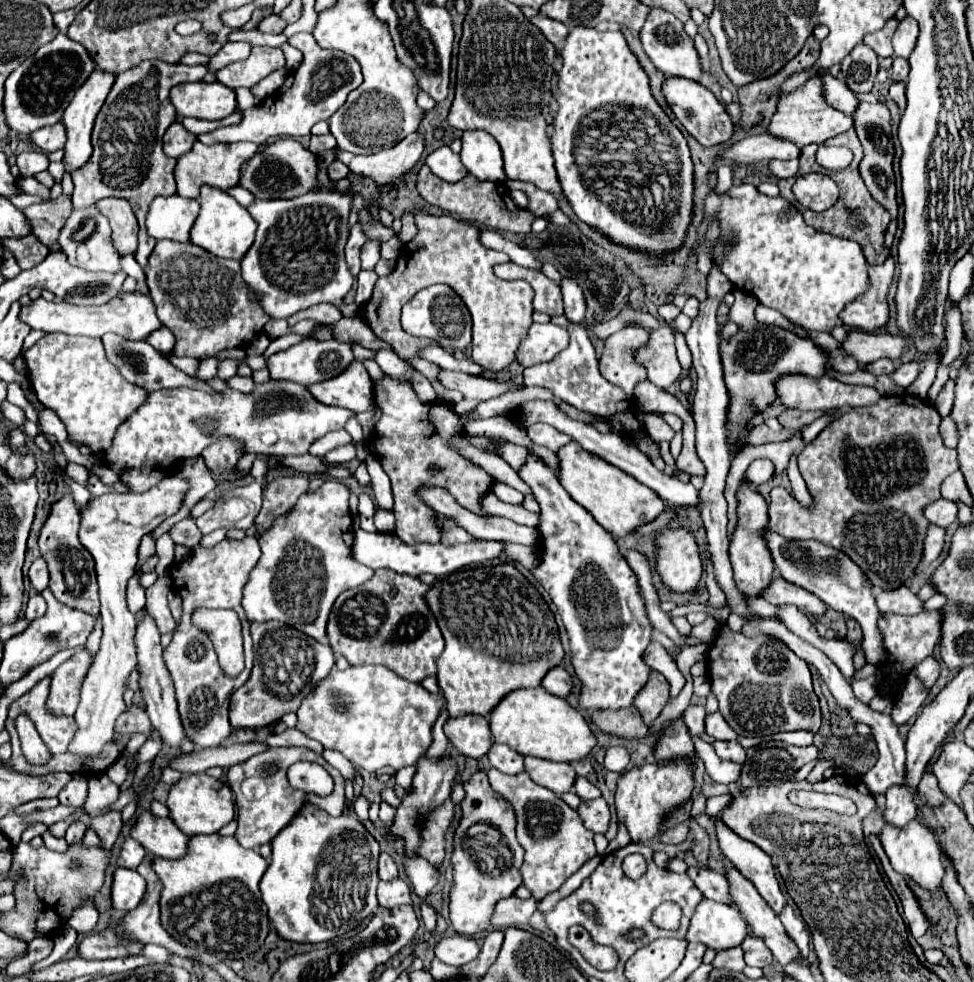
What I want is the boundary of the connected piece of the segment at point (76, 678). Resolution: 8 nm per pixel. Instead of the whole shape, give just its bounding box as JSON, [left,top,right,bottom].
[48,650,92,716]

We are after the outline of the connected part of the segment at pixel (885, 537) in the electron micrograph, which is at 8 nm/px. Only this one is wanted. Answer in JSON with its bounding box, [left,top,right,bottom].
[768,394,958,590]

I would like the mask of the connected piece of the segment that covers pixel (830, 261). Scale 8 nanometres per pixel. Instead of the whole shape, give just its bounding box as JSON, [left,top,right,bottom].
[698,184,870,332]

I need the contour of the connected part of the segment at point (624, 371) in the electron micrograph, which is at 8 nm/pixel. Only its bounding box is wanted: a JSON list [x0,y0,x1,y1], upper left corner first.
[600,326,646,394]

